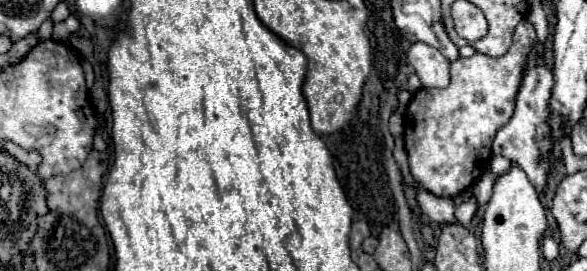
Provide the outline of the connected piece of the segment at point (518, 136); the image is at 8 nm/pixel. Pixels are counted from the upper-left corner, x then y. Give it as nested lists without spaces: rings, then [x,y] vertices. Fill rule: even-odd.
[[[535,42],[533,50],[525,56],[525,68],[523,68],[523,78],[519,84],[517,100],[515,100],[515,114],[511,120],[497,132],[493,140],[493,156],[505,156],[511,162],[515,162],[531,180],[531,184],[537,188],[537,192],[543,192],[547,186],[547,176],[549,176],[549,162],[539,162],[541,154],[547,154],[551,148],[551,140],[547,138],[547,116],[549,116],[549,88],[553,86],[553,76],[551,70],[547,68],[543,56],[543,44]]]

